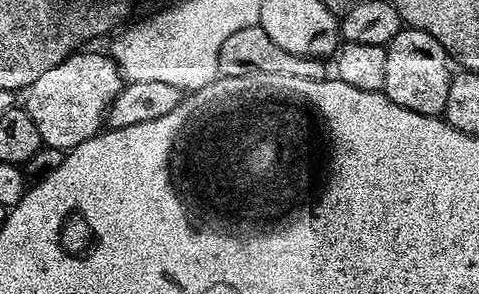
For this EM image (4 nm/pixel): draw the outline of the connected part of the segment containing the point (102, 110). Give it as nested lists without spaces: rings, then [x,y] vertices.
[[[80,51],[67,56],[55,69],[47,69],[23,95],[25,112],[39,128],[42,144],[64,153],[102,130],[111,101],[123,86],[121,71],[113,58],[97,51]]]

